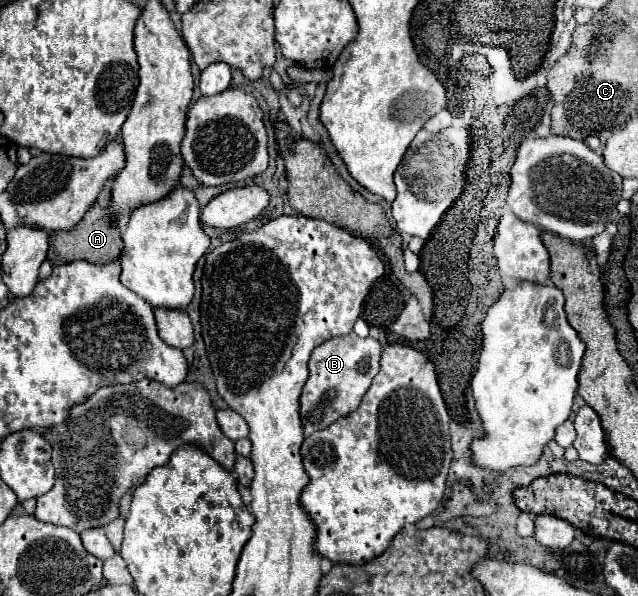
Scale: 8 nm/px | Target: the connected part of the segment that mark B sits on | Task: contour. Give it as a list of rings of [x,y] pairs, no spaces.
[[[356,333],[334,337],[332,341],[326,341],[312,351],[308,361],[310,377],[300,397],[300,417],[306,437],[314,431],[330,427],[334,421],[352,413],[360,405],[372,379],[380,371],[380,355],[382,345],[376,339],[362,339]]]

